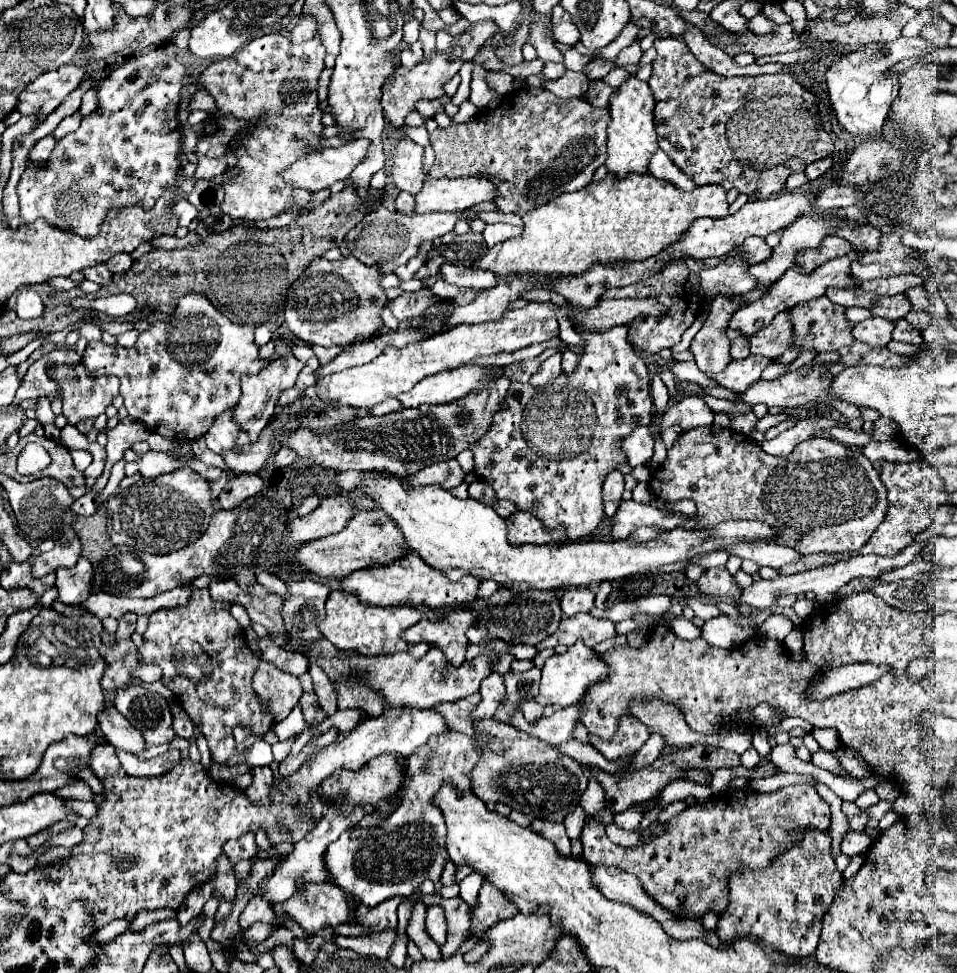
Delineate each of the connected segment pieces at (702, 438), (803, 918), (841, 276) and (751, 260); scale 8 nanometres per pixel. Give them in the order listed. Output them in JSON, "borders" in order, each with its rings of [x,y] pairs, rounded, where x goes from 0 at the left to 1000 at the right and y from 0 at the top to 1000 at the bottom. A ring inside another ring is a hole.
{"borders":[[[[752,437],[713,443],[698,461],[694,476],[681,484],[677,501],[679,507],[692,515],[725,515],[729,527],[727,544],[744,544],[757,535],[773,533],[798,535],[807,540],[807,544],[815,544],[815,552],[809,552],[805,558],[823,560],[838,570],[899,564],[926,529],[926,507],[920,494],[920,486],[901,466],[869,451],[846,449],[832,457],[825,468],[809,470],[798,466],[794,457],[788,455],[782,447]]],[[[840,852],[838,864],[832,864],[819,875],[800,895],[777,895],[763,903],[763,928],[750,947],[750,961],[754,969],[763,969],[767,963],[786,961],[803,973],[828,982],[851,982],[861,936],[867,934],[876,920],[882,901],[874,893],[867,877],[869,860],[865,854]]],[[[888,258],[886,262],[880,262],[880,264],[871,264],[871,266],[863,268],[861,272],[853,274],[846,283],[842,283],[834,272],[830,272],[828,276],[823,276],[823,279],[819,281],[819,285],[815,285],[811,291],[807,291],[807,295],[805,295],[792,309],[786,309],[786,311],[773,316],[773,318],[765,324],[761,336],[767,338],[767,340],[771,340],[771,342],[777,344],[777,346],[784,346],[786,342],[792,342],[794,338],[803,336],[803,332],[805,332],[813,322],[823,320],[823,318],[828,318],[830,313],[834,313],[834,311],[838,311],[838,309],[848,309],[848,307],[853,307],[853,305],[859,305],[861,299],[863,299],[863,295],[878,295],[878,297],[882,297],[882,295],[892,295],[892,289],[890,289],[890,285],[888,285],[888,270],[890,270],[894,264],[897,264],[897,262],[894,262],[892,258]]],[[[782,244],[782,248],[777,248],[777,254],[773,254],[773,264],[782,270],[782,272],[788,272],[788,270],[796,270],[805,264],[807,256],[800,252],[798,246],[794,244]]]]}

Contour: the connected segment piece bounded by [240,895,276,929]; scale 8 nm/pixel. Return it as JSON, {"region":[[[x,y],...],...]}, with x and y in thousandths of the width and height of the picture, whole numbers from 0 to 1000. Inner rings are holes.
{"region":[[[265,920],[265,922],[261,922],[261,926],[259,926],[259,930],[255,932],[255,936],[253,936],[253,940],[251,940],[251,953],[253,955],[257,955],[257,953],[261,953],[265,947],[278,947],[278,949],[288,949],[286,947],[286,936],[282,936],[284,932],[282,930],[278,930],[278,926],[274,924],[274,922],[270,922],[270,920]]]}

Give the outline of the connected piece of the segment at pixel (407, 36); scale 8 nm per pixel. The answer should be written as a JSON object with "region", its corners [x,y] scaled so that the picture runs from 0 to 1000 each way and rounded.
{"region":[[[426,22],[422,26],[422,44],[433,44],[437,42],[437,30],[439,30],[439,24],[437,22]]]}

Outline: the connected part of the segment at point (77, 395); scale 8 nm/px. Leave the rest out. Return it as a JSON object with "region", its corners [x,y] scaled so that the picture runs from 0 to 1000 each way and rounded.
{"region":[[[84,373],[75,375],[52,375],[48,377],[50,385],[61,394],[63,404],[65,404],[65,424],[71,431],[71,435],[79,437],[86,431],[92,429],[102,429],[110,424],[111,418],[117,414],[119,408],[124,406],[125,393],[122,387],[109,385],[109,387],[96,387]]]}

